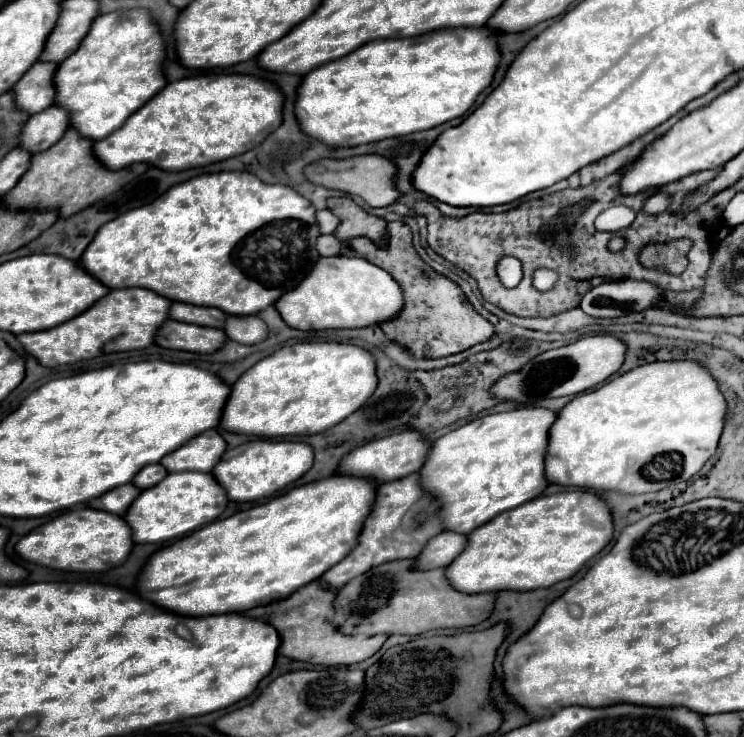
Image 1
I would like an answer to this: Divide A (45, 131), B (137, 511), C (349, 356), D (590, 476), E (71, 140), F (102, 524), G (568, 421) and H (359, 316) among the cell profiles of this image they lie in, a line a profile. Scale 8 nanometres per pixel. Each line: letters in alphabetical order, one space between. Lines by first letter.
A
B
C
D G
E
F
H

